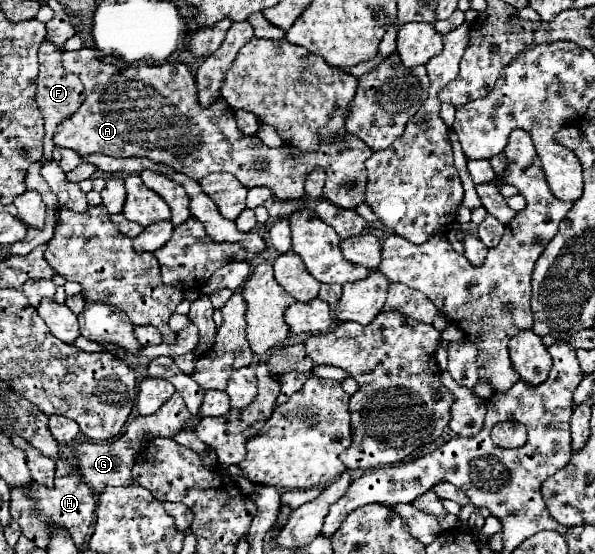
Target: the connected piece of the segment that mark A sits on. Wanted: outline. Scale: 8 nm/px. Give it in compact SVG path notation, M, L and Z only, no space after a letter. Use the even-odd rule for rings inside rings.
M80 49L80 51L64 51L62 53L62 67L68 73L80 75L84 87L86 87L86 101L84 105L66 117L54 131L54 145L56 147L66 147L76 151L78 155L88 155L88 153L102 153L102 155L112 155L112 157L148 157L152 161L158 161L162 165L170 165L172 169L178 169L180 173L186 173L194 181L200 181L202 177L210 173L232 173L242 181L242 185L250 187L268 187L278 199L300 199L304 197L304 181L310 173L310 169L324 167L326 169L326 187L322 197L330 201L332 205L340 209L356 209L360 203L366 201L364 189L366 189L366 167L364 161L374 153L364 141L358 137L346 133L342 139L336 141L322 141L322 145L316 151L300 151L288 143L284 143L278 149L272 149L264 145L256 135L244 135L234 121L232 109L226 105L226 101L216 101L214 105L202 109L198 105L196 97L196 81L190 73L190 69L182 63L154 63L146 65L142 63L140 67L126 67L118 69L116 65L102 63L100 57L96 57L94 49ZM258 157L268 157L268 169L258 171L254 167L254 161ZM344 179L356 179L356 187L346 189L342 185Z

